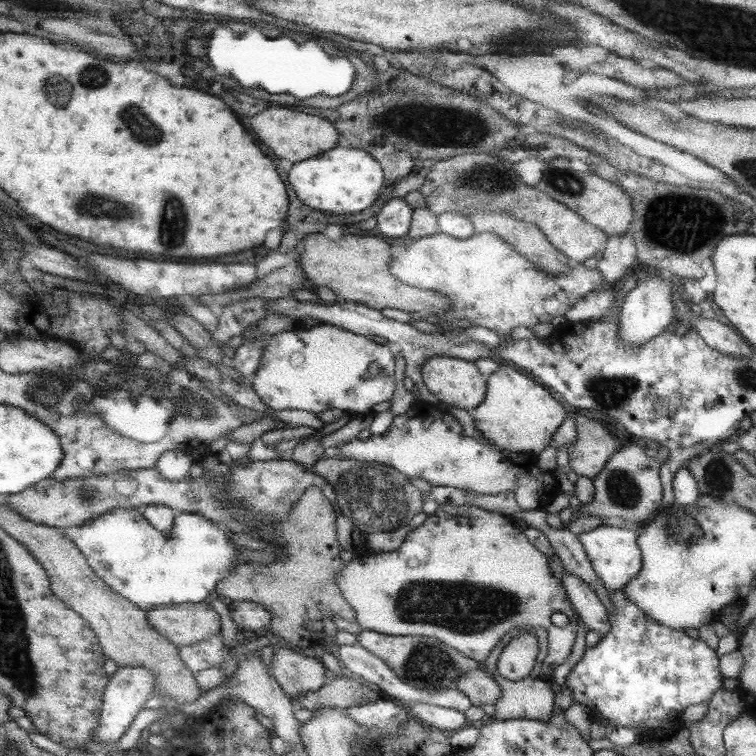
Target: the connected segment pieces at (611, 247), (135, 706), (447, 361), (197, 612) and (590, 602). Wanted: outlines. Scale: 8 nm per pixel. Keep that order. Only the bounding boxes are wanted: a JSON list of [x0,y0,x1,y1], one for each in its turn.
[[597,229,637,285],[96,666,155,744],[423,356,487,412],[146,602,221,648],[562,570,611,638]]

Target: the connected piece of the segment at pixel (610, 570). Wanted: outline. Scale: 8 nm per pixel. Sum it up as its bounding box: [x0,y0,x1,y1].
[578,524,643,591]

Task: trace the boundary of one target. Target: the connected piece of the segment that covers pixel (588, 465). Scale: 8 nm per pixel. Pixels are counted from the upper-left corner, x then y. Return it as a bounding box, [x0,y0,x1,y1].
[569,416,622,479]

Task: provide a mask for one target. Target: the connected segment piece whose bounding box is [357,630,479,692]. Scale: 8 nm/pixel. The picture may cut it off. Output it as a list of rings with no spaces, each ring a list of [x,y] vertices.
[[[364,630],[358,635],[357,642],[365,650],[374,654],[395,672],[396,676],[406,684],[419,690],[454,690],[455,681],[468,671],[479,668],[476,660],[468,659],[450,645],[442,641],[424,636],[389,636],[383,633]]]

